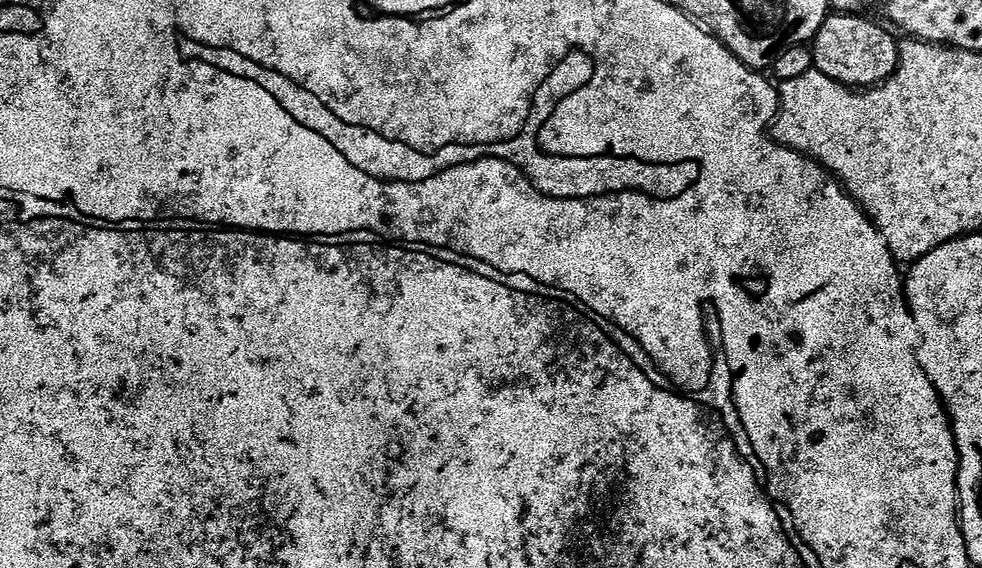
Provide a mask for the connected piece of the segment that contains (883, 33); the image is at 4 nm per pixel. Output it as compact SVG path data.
M836 12L829 14L826 22L818 30L816 39L811 41L812 62L815 71L826 74L834 82L844 84L847 88L863 90L874 88L878 84L884 83L894 74L894 70L900 61L900 44L886 29L880 24L875 24L872 20L867 20L864 14L853 14L850 12Z

